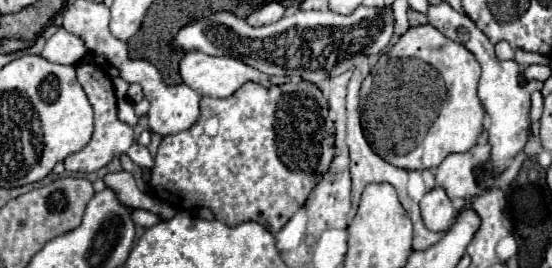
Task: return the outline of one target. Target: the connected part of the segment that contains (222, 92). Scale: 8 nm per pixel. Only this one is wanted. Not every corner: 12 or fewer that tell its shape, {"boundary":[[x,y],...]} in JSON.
{"boundary":[[188,52],[180,60],[186,86],[228,98],[244,82],[270,86],[270,76],[230,56]]}

